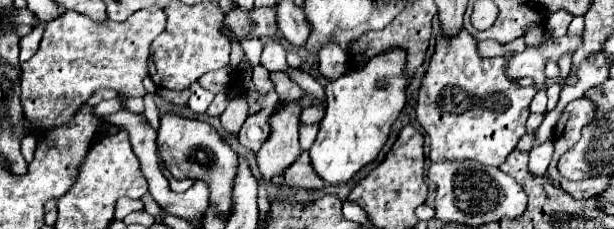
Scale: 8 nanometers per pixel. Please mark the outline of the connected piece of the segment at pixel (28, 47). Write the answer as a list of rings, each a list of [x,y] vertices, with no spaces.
[[[41,22],[37,28],[33,28],[33,32],[29,36],[23,36],[19,46],[21,46],[21,56],[23,60],[29,60],[37,48],[39,48],[39,40],[41,40],[41,34],[43,34],[43,28],[45,28],[45,22]]]

